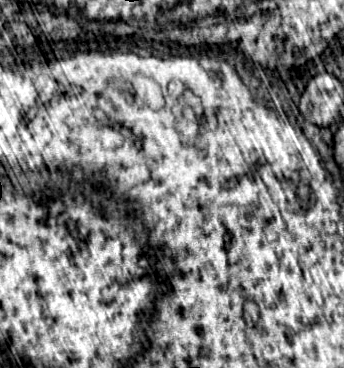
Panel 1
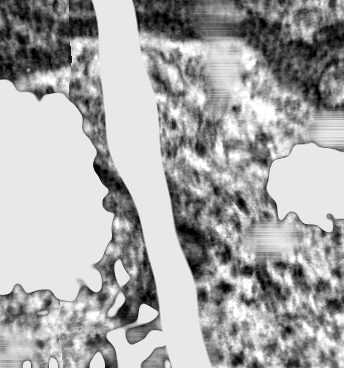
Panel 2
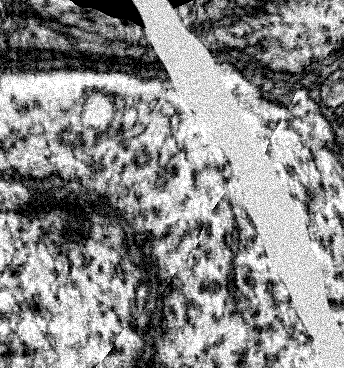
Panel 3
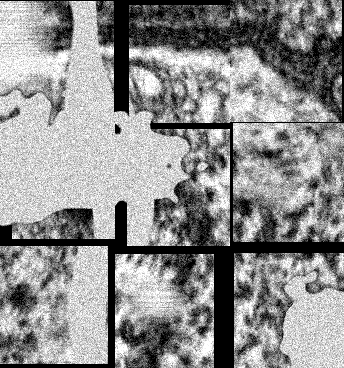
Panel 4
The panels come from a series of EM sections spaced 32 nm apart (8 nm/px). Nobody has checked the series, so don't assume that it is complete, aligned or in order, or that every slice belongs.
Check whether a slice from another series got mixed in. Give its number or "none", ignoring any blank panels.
none

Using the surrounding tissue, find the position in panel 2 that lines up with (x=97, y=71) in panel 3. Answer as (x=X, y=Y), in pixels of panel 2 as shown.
(x=90, y=31)

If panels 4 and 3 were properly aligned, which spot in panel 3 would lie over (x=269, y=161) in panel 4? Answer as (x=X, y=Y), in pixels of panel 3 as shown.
(x=219, y=175)

